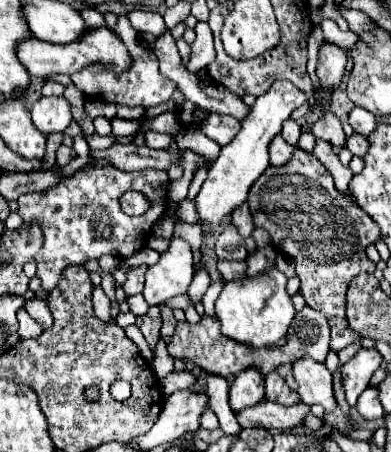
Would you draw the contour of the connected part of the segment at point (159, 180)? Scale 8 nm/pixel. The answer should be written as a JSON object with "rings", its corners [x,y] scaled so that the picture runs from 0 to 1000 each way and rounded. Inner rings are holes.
{"rings":[[[302,369],[220,374],[179,396],[128,414],[123,423],[72,427],[46,440],[46,471],[66,493],[92,489],[113,511],[113,542],[92,564],[97,613],[107,617],[107,639],[133,644],[143,635],[153,604],[174,586],[210,586],[225,573],[251,573],[261,564],[332,569],[358,553],[389,515],[389,498],[419,476],[419,440],[430,436],[435,392],[425,378],[307,378]],[[322,423],[358,423],[373,440],[389,440],[379,471],[358,480],[327,480],[312,471],[302,440]]]}

